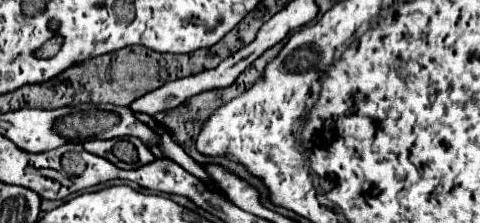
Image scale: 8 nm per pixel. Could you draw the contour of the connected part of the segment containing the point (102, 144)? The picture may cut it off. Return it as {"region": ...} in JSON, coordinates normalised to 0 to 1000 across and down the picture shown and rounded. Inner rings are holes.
{"region":[[[279,614],[221,623],[221,632],[183,623],[183,632],[175,632],[175,668],[183,686],[196,686],[204,704],[233,722],[250,758],[292,749],[296,731],[313,731],[313,713],[321,704],[317,677],[292,623],[279,623]]]}

